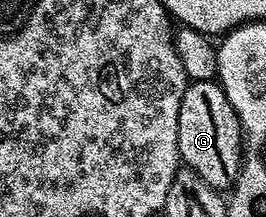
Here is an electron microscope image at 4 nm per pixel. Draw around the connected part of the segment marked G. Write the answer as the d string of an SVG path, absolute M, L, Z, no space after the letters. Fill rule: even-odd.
M214 80L191 81L188 84L181 99L177 143L180 162L201 175L209 187L227 191L234 186L245 152L243 129L222 85Z

